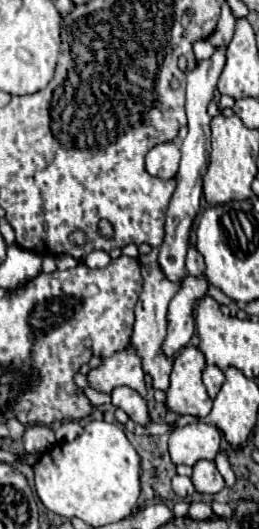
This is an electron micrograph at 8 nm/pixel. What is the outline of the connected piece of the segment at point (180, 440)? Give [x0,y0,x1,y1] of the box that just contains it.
[169,422,221,466]

